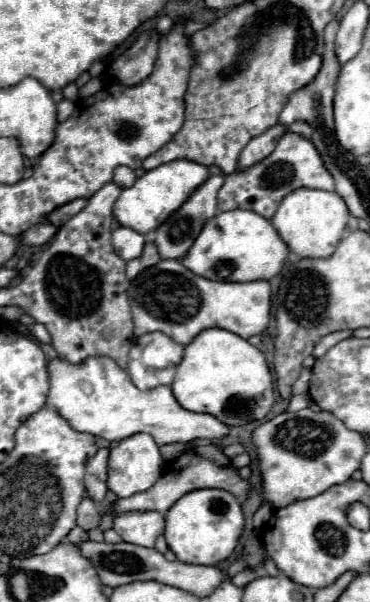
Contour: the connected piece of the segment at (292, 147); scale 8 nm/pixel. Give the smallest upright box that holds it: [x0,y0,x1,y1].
[217,133,335,219]

